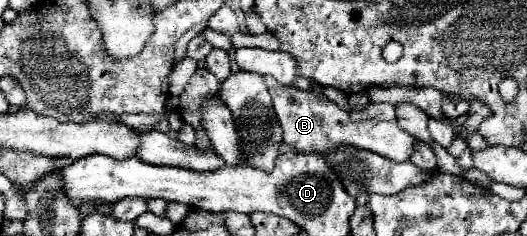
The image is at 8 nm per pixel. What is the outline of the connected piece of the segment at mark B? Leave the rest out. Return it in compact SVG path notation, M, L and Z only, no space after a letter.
M263 76L267 90L273 96L273 108L277 120L283 128L283 142L293 144L299 152L323 152L339 144L349 144L355 148L373 150L393 162L407 162L413 154L417 138L407 134L397 126L395 106L391 104L369 104L361 112L347 112L339 108L325 96L309 94L309 90L299 90L295 86L283 86L273 76Z

